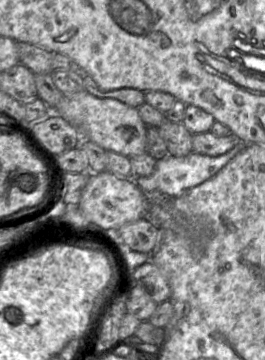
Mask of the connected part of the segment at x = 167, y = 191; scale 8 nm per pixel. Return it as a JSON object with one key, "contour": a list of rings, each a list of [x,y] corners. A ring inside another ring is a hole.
{"contour":[[[237,142],[231,150],[220,156],[208,156],[193,152],[183,157],[168,155],[163,159],[157,160],[156,169],[151,175],[132,179],[145,194],[160,194],[169,199],[176,198],[216,175],[244,149],[244,145]]]}

